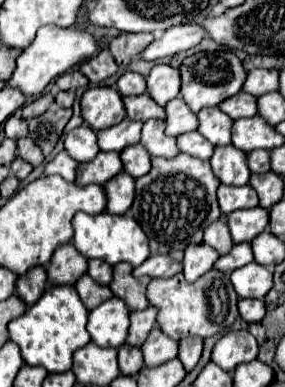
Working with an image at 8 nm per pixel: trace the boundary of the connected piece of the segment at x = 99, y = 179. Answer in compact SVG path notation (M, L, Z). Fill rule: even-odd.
M111 151L111 153L97 153L97 157L89 163L81 163L79 169L77 169L77 179L75 183L79 185L89 185L89 183L95 183L95 185L103 185L107 183L109 179L113 179L119 171L123 169L121 165L121 159L119 159L119 153Z

